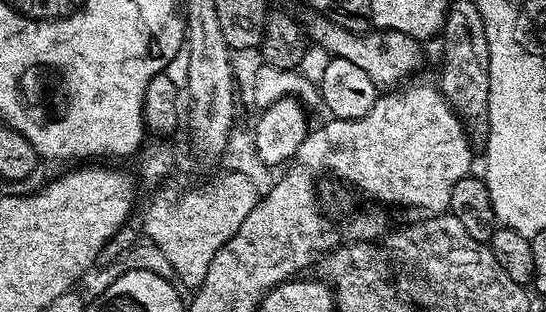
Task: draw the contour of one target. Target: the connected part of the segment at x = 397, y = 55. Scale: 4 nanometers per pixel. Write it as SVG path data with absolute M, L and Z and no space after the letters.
M327 17L316 19L311 24L310 30L308 26L308 34L331 56L348 60L352 64L358 65L363 72L368 72L368 76L372 76L372 80L380 88L394 88L405 83L409 79L406 77L416 73L418 65L422 62L422 50L418 47L421 46L419 39L404 32L374 28L369 34L353 34L340 28Z

